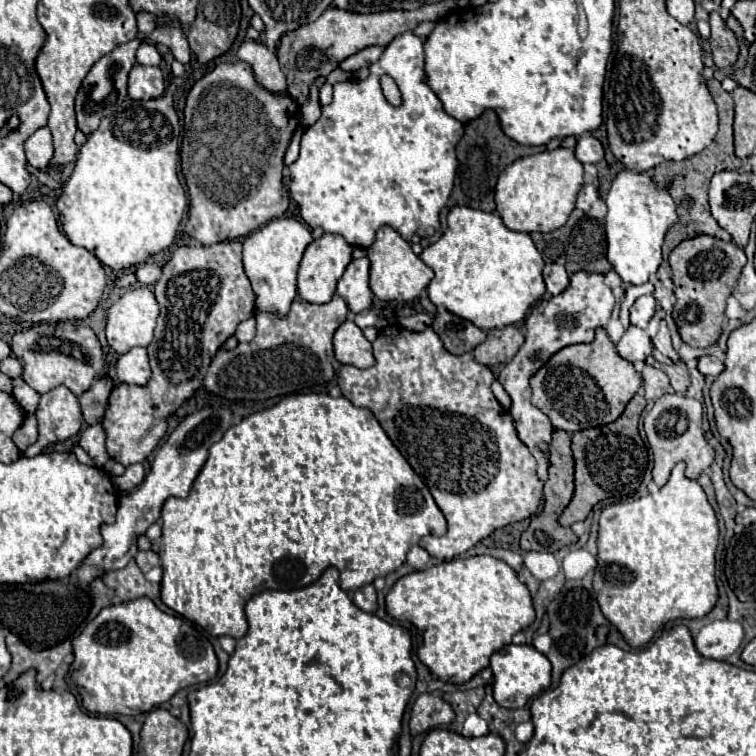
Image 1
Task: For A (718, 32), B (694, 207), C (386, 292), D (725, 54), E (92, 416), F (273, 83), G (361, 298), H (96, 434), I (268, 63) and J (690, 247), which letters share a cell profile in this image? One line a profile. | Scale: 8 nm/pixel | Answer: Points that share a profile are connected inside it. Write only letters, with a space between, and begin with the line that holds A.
A D
B
C
E
F I
G
H
J

